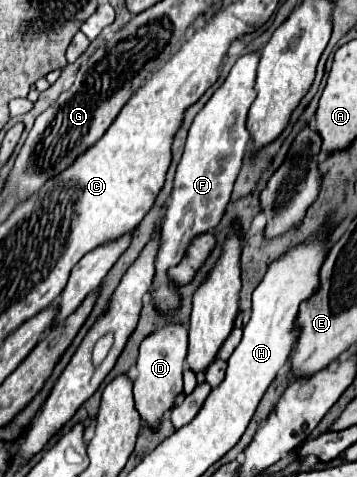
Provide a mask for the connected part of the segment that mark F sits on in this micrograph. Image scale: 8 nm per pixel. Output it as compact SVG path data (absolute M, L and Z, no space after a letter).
M247 52L245 56L241 56L233 64L225 82L215 90L215 94L201 108L201 112L195 116L189 128L185 152L177 166L169 210L161 224L161 248L155 260L157 286L153 290L153 298L161 310L175 308L179 302L177 294L173 292L173 284L167 280L167 268L181 262L185 248L197 234L209 232L217 226L231 198L233 182L241 168L243 152L249 140L245 124L247 124L249 106L253 104L255 98L257 62L259 62L259 52Z

